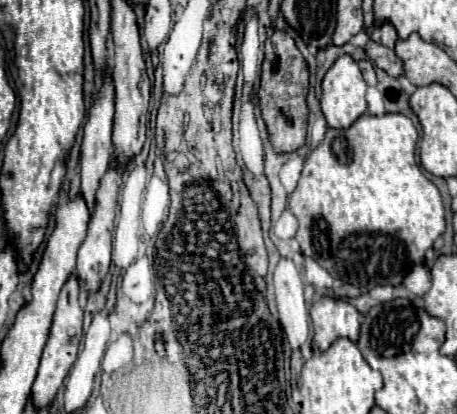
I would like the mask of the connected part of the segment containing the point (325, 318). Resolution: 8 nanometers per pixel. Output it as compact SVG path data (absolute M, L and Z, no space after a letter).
M322 296L312 304L310 316L314 326L314 342L320 350L326 350L336 338L348 338L352 342L358 340L360 312L350 302Z

